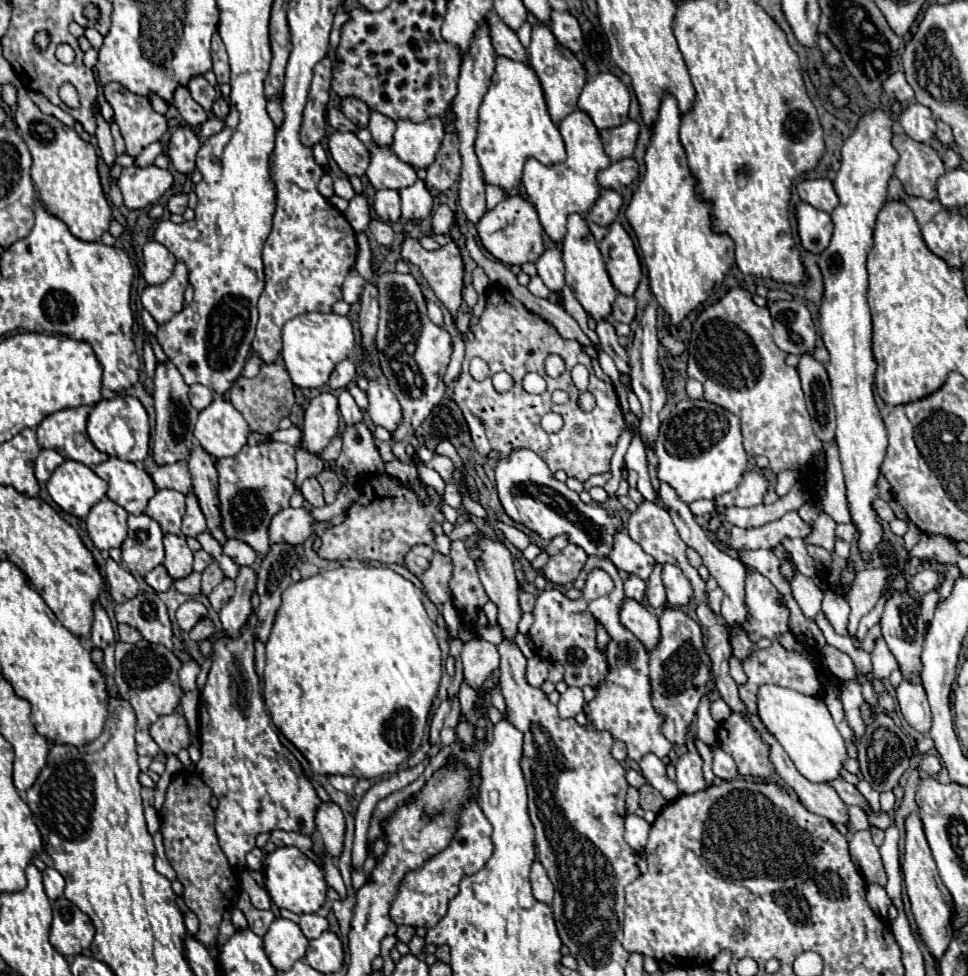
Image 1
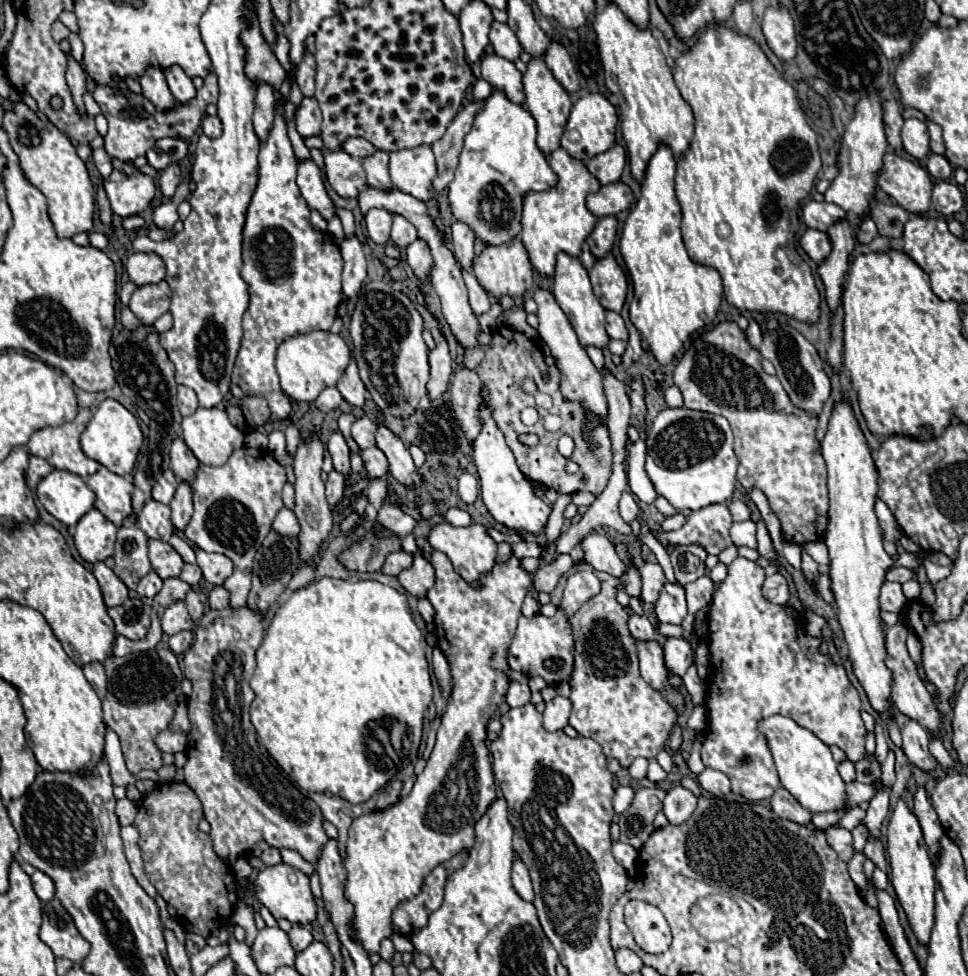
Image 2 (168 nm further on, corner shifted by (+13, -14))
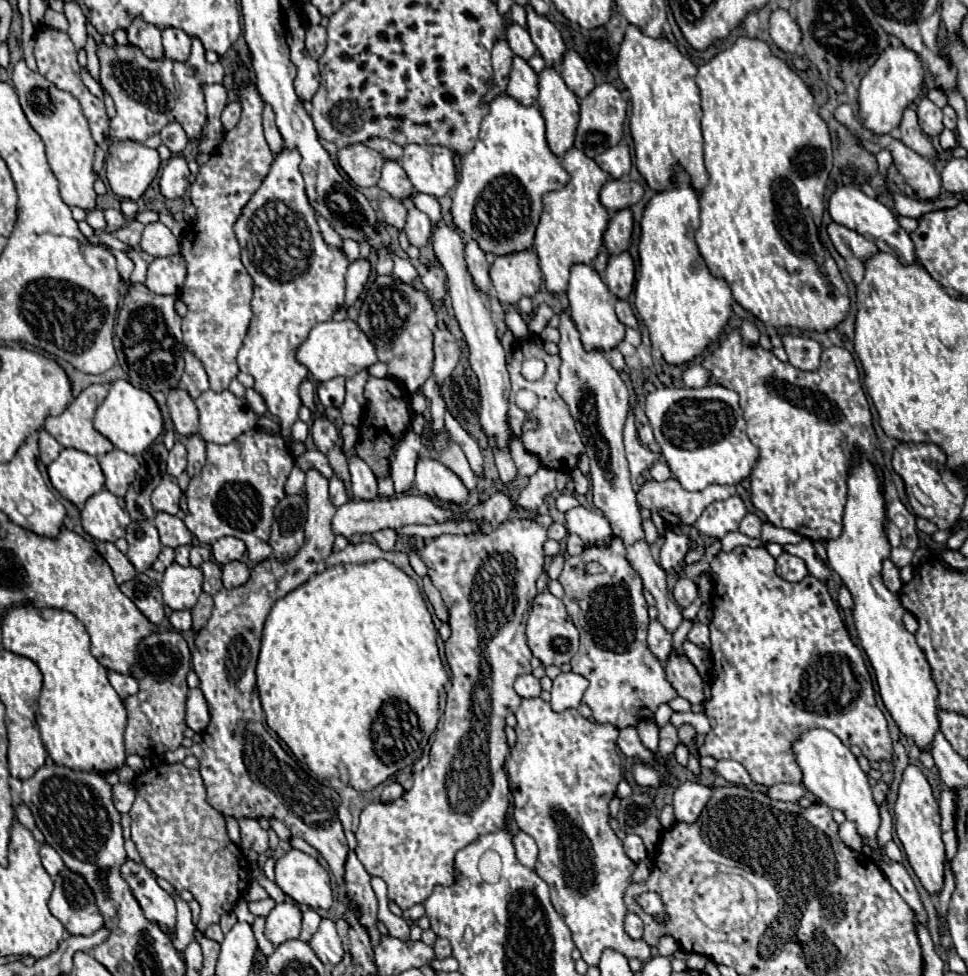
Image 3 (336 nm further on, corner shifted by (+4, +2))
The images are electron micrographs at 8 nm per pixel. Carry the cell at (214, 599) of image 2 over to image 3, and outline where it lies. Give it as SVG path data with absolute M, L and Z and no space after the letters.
M231 562L223 566L223 586L237 588L249 580L249 566L243 562Z

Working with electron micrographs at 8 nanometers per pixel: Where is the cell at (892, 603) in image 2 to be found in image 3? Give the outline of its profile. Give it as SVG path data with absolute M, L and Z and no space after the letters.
M891 560L883 562L883 582L887 584L887 588L891 592L899 592L903 588L903 582L901 582L901 576L899 576L899 568Z

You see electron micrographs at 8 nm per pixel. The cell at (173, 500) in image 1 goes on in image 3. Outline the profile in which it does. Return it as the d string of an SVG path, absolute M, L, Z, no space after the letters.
M163 478L163 482L153 490L151 504L155 512L167 512L167 514L177 514L179 512L179 502L181 502L181 490L175 480Z

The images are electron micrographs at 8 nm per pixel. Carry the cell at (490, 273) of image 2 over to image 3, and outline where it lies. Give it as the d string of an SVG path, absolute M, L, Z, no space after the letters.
M527 248L497 256L489 270L497 298L503 304L517 304L521 296L533 296L543 280L537 254Z

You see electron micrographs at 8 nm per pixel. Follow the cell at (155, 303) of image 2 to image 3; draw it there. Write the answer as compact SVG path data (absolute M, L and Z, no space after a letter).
M169 256L169 258L155 258L149 264L145 286L153 294L163 296L177 296L185 284L185 264L183 256Z

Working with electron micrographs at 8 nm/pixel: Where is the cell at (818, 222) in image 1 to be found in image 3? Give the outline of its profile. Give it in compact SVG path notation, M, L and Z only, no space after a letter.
M831 222L827 226L827 234L829 234L829 240L833 242L835 250L843 256L843 258L849 258L849 256L855 256L859 260L867 260L867 256L873 256L877 252L875 244L871 244L867 238L863 238L861 234L857 234L855 230L851 228L845 228L841 224L835 224Z

